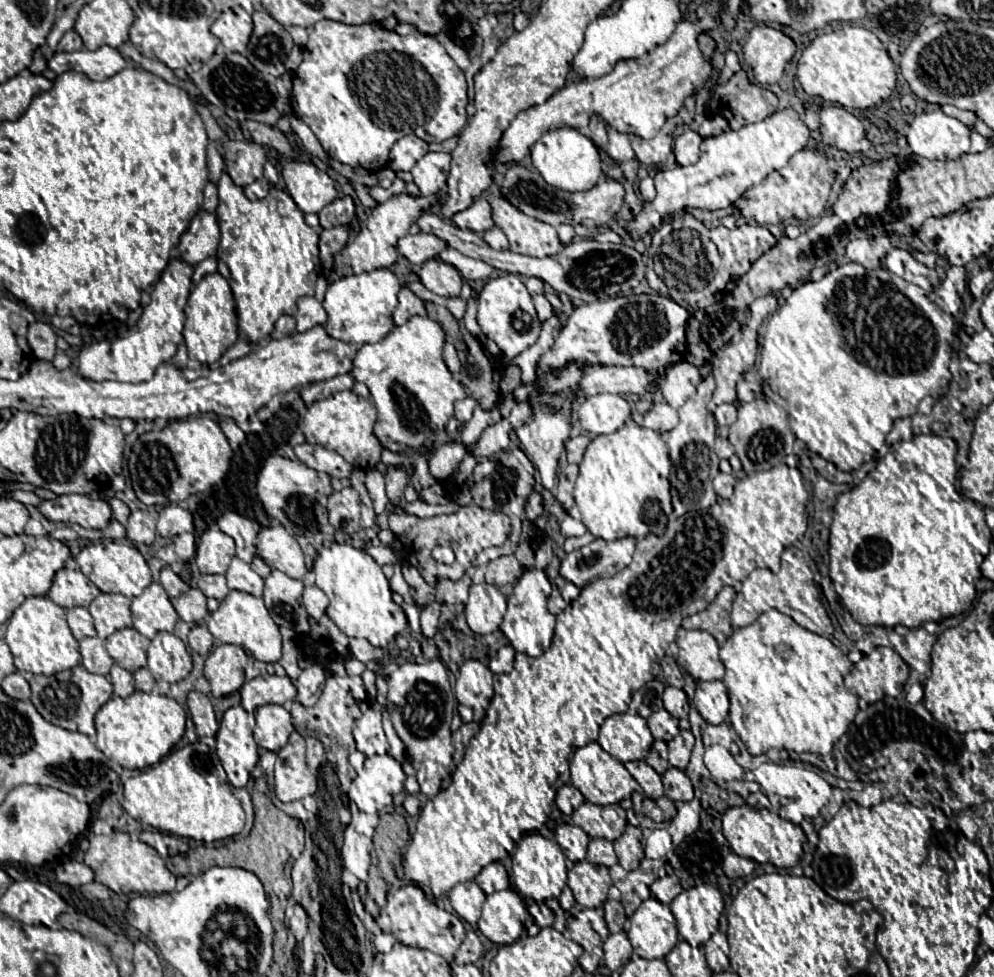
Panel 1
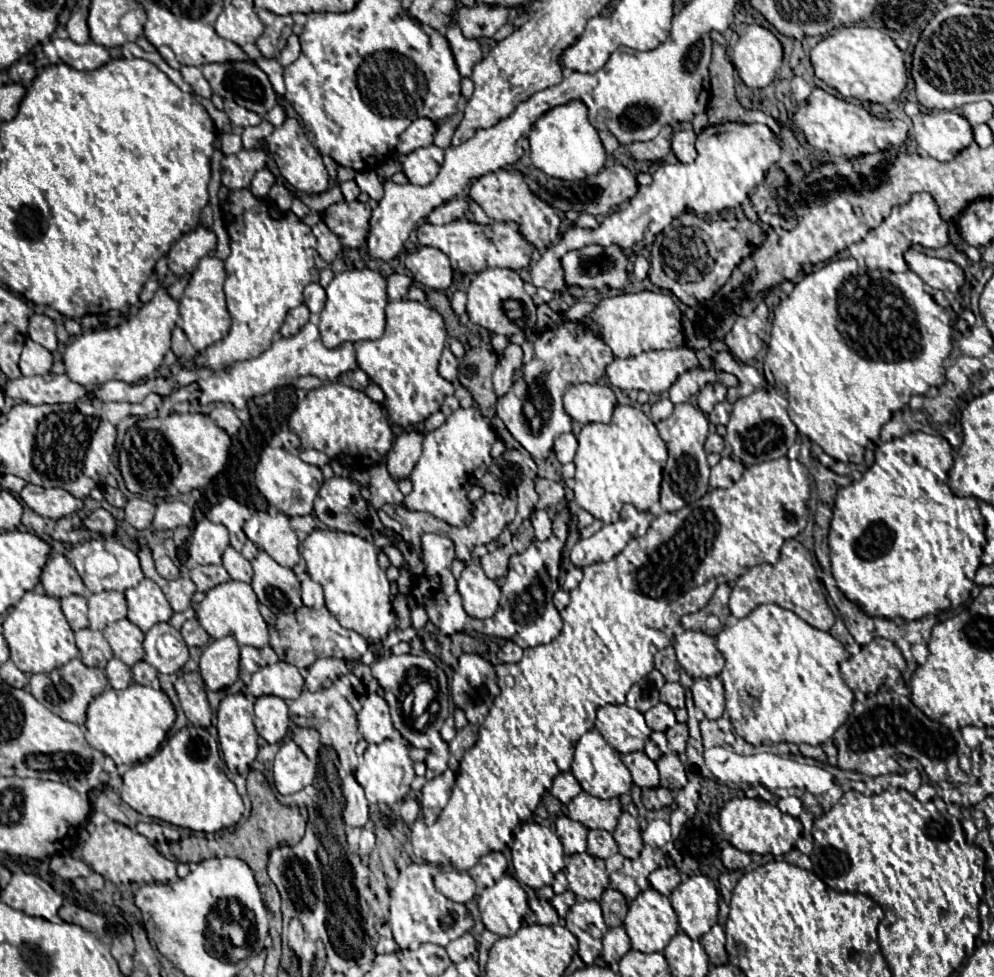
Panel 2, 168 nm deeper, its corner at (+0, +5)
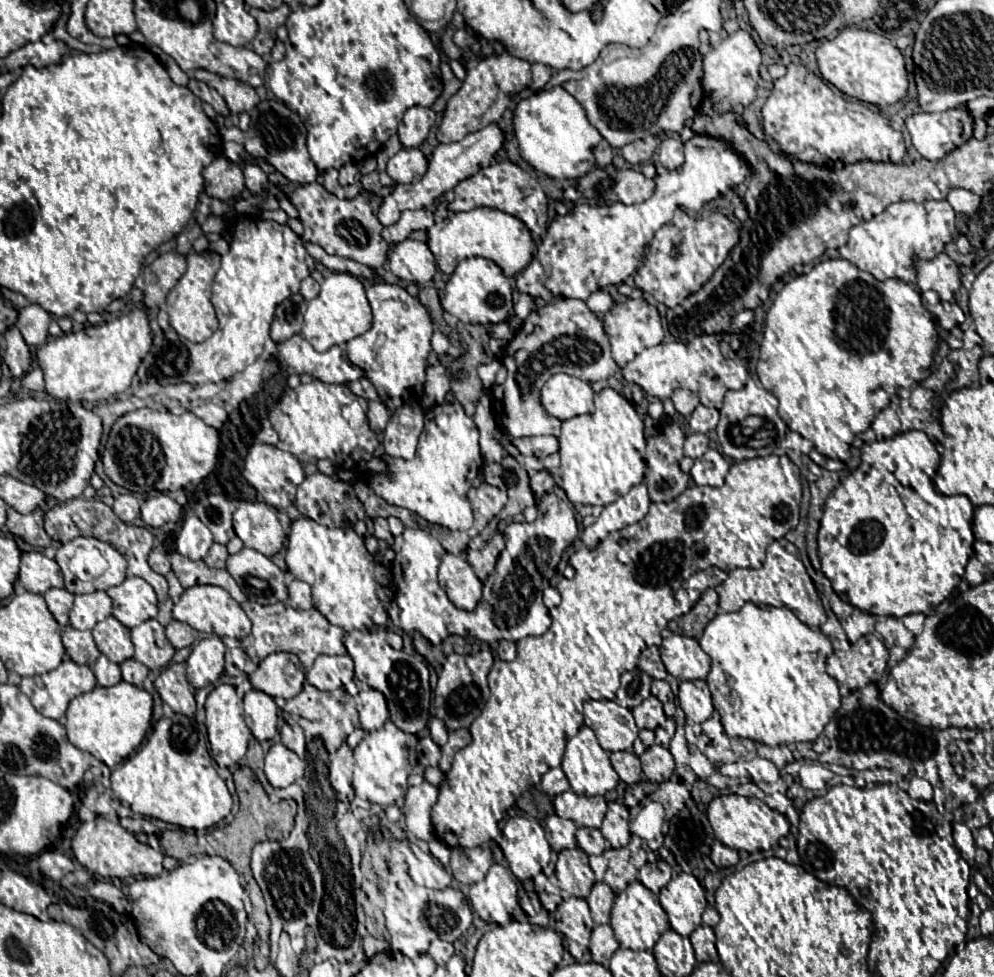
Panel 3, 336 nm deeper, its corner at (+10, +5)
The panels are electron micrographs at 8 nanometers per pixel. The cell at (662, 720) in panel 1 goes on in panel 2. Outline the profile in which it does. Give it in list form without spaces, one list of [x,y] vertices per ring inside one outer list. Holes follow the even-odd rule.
[[[656,704],[654,708],[650,708],[646,714],[646,724],[652,728],[652,730],[660,730],[660,732],[666,732],[668,728],[672,728],[672,724],[676,724],[676,718],[674,718],[674,710],[668,706],[668,704]]]

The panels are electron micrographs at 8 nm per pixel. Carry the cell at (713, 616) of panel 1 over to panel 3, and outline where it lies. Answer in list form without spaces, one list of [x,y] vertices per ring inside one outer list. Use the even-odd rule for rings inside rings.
[[[708,588],[688,614],[684,614],[684,616],[680,616],[668,624],[668,630],[698,640],[702,636],[706,624],[716,614],[718,614],[718,594],[714,588]]]

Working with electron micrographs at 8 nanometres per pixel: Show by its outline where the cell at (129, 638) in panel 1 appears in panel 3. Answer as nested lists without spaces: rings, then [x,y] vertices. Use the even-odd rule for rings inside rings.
[[[108,616],[102,622],[98,622],[92,628],[92,636],[96,640],[98,650],[116,664],[122,664],[124,660],[134,656],[130,630],[124,624],[120,624],[114,616]]]

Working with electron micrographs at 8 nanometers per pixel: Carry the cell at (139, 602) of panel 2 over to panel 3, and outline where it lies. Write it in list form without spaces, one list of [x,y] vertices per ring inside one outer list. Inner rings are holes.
[[[130,576],[122,584],[108,588],[106,594],[112,598],[112,614],[126,624],[126,628],[134,628],[158,614],[156,592],[138,576]]]

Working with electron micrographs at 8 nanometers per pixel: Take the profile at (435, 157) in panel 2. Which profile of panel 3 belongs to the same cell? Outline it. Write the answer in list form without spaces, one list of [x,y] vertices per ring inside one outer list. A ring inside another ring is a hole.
[[[402,148],[388,160],[386,172],[396,184],[412,184],[426,174],[428,160],[420,148]]]

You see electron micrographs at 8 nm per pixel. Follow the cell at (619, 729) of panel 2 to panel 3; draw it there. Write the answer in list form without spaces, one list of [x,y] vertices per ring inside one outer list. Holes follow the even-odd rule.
[[[586,700],[584,724],[594,730],[606,752],[630,752],[638,738],[638,726],[634,724],[632,712],[612,700]]]

